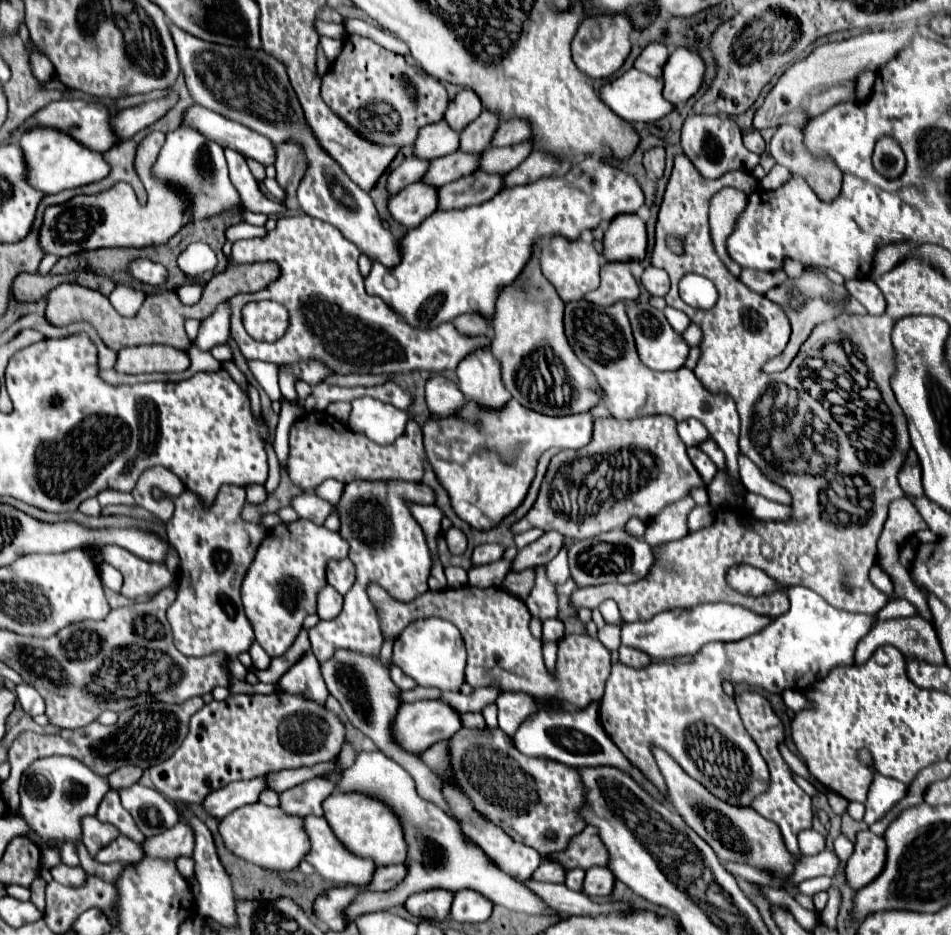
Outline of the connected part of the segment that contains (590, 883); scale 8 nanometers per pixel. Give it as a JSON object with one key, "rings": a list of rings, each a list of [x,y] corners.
{"rings":[[[594,866],[586,872],[586,878],[584,878],[584,886],[582,886],[582,892],[586,896],[608,896],[612,892],[612,886],[614,886],[614,876],[608,868],[600,868],[600,866]]]}

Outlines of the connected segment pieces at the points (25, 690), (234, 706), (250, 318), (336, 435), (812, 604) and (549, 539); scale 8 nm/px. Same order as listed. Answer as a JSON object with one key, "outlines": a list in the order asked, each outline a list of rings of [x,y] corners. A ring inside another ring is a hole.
{"outlines":[[[[18,684],[16,686],[16,696],[18,696],[18,700],[20,700],[26,714],[30,714],[30,716],[44,714],[42,696],[30,684]]],[[[282,690],[272,694],[230,694],[222,702],[212,700],[204,704],[204,708],[190,718],[190,730],[182,746],[148,772],[154,788],[168,800],[200,804],[208,792],[236,780],[252,780],[284,768],[330,762],[338,758],[344,740],[346,726],[342,718],[328,710],[326,704],[310,702],[304,694],[292,696]],[[178,790],[190,790],[192,796],[178,798]]],[[[250,302],[242,310],[244,328],[256,340],[274,342],[286,332],[286,308],[276,302]]],[[[310,412],[296,420],[290,430],[290,454],[288,454],[288,476],[306,492],[316,490],[326,478],[338,482],[352,482],[352,478],[368,480],[392,480],[402,478],[420,482],[424,476],[426,452],[422,446],[422,428],[414,418],[408,420],[406,432],[388,446],[374,444],[364,434],[350,432],[340,420],[328,412]]],[[[738,564],[730,566],[726,572],[728,584],[746,596],[764,596],[772,592],[786,592],[790,598],[790,610],[782,616],[778,616],[770,626],[766,626],[762,632],[746,636],[738,642],[708,642],[690,662],[652,662],[650,666],[642,670],[628,668],[624,664],[614,664],[612,674],[606,682],[606,692],[600,700],[600,722],[610,736],[610,740],[622,750],[622,754],[652,782],[658,786],[662,794],[666,794],[666,784],[662,778],[662,772],[658,770],[652,748],[658,746],[666,750],[680,766],[682,770],[698,780],[710,794],[720,798],[722,802],[730,802],[732,806],[752,806],[752,800],[758,794],[764,794],[770,784],[770,772],[764,762],[764,758],[758,752],[758,746],[746,734],[746,728],[734,720],[734,702],[724,694],[722,684],[724,680],[760,680],[760,688],[770,694],[780,694],[786,688],[806,690],[814,686],[816,678],[824,678],[834,666],[840,664],[852,664],[854,662],[854,650],[860,638],[866,636],[866,632],[872,630],[876,624],[876,616],[870,614],[854,614],[846,610],[838,610],[830,606],[820,594],[816,594],[810,588],[804,586],[784,586],[780,588],[774,578],[766,576],[762,570],[750,566],[750,564]]],[[[544,532],[536,542],[528,544],[518,552],[518,556],[512,562],[512,570],[520,572],[530,566],[544,566],[548,564],[562,548],[564,536],[558,532]]]]}

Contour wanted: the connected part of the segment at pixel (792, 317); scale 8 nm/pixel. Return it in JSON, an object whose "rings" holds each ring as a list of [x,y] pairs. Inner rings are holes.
{"rings":[[[804,270],[804,274],[802,274],[802,278],[798,278],[798,280],[792,280],[792,278],[788,278],[788,282],[784,282],[782,286],[776,286],[776,288],[772,288],[772,290],[768,290],[766,292],[766,298],[768,300],[772,300],[774,304],[778,304],[784,312],[786,312],[786,316],[788,316],[788,320],[790,320],[790,326],[792,326],[792,334],[790,334],[790,342],[788,342],[788,346],[786,346],[786,350],[780,354],[780,356],[776,356],[776,358],[772,358],[766,366],[764,366],[764,372],[782,372],[782,370],[786,370],[788,366],[790,366],[790,362],[796,358],[796,354],[798,354],[798,350],[800,350],[800,346],[808,340],[808,336],[812,334],[812,330],[814,330],[814,326],[818,326],[818,324],[822,324],[822,322],[826,322],[826,320],[832,320],[832,318],[836,318],[836,316],[840,316],[840,314],[852,314],[852,312],[856,312],[856,314],[866,314],[866,310],[864,310],[864,306],[860,304],[860,302],[856,302],[856,300],[848,300],[848,290],[844,288],[844,286],[838,286],[838,284],[832,284],[830,280],[826,280],[826,278],[822,278],[822,276],[816,276],[812,270]]]}

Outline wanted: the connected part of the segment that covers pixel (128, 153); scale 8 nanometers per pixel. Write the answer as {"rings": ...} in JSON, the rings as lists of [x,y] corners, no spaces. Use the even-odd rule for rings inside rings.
{"rings":[[[134,140],[120,142],[118,146],[112,146],[110,150],[106,150],[102,156],[110,164],[110,174],[102,182],[84,186],[82,192],[84,194],[96,194],[96,192],[108,190],[116,182],[134,182],[136,180],[136,172],[134,172],[134,152],[136,152],[136,142]]]}

